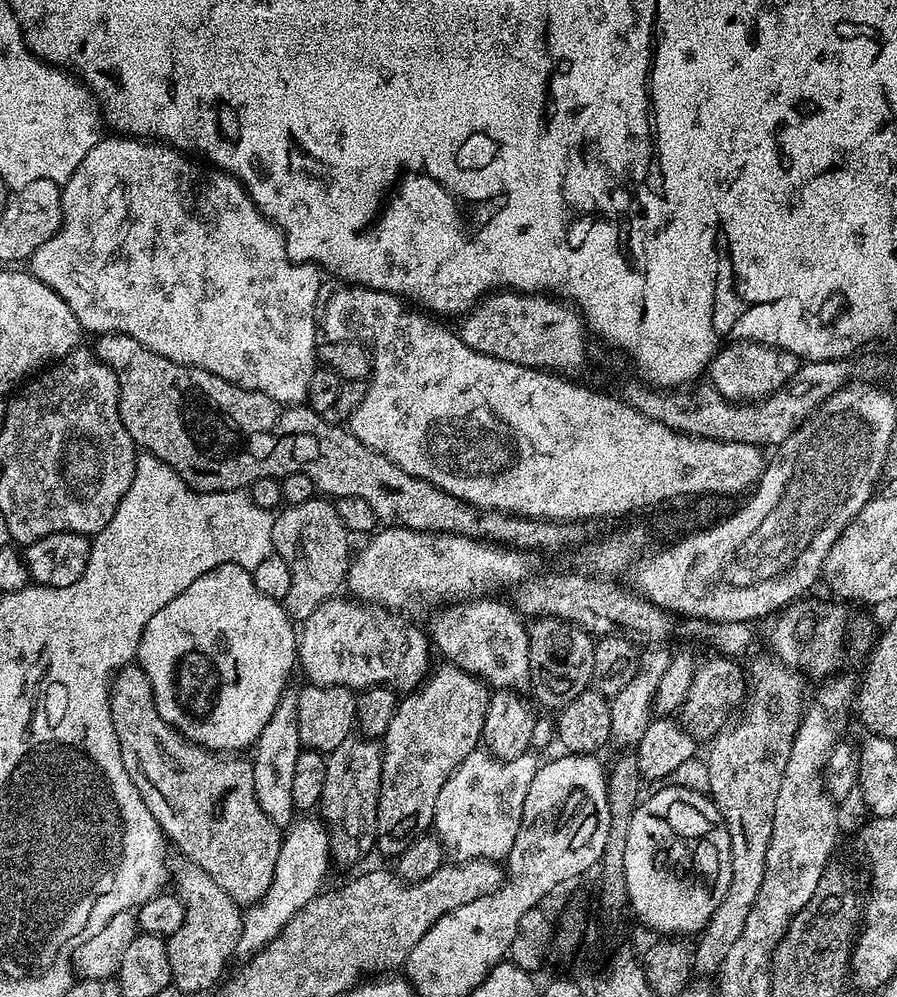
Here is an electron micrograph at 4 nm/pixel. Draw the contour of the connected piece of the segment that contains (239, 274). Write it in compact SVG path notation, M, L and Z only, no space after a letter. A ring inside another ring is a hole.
M108 134L88 151L82 162L78 162L74 174L70 174L70 178L61 187L60 197L60 229L49 240L42 242L38 250L34 250L34 254L26 261L26 268L34 278L38 278L38 282L46 282L46 286L50 286L50 290L54 290L54 294L58 294L58 298L62 298L62 302L66 302L66 306L74 310L74 318L78 318L85 333L121 332L142 342L142 346L154 350L154 354L162 354L162 358L170 358L179 364L218 374L218 378L226 378L226 382L266 394L279 404L300 406L307 401L310 374L318 367L316 336L318 338L322 272L315 264L295 264L289 258L284 235L280 233L279 226L269 222L258 210L258 206L254 206L250 194L241 186L239 180L218 168L205 166L189 158L167 142L157 142L151 138L133 138L123 134Z

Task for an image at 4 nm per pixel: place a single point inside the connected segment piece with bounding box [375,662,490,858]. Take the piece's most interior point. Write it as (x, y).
(439, 724)

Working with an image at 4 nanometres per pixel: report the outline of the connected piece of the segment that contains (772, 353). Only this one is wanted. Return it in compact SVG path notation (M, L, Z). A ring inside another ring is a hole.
M729 342L716 353L708 365L706 376L711 387L721 392L729 402L755 402L783 388L800 369L801 363L799 356L783 352L781 348L751 342Z

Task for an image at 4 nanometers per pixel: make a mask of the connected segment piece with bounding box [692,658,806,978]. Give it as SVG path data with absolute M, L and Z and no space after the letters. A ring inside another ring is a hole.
M767 659L758 661L752 672L750 668L752 689L749 692L747 689L740 721L721 728L707 745L712 803L730 834L730 886L726 886L726 895L718 902L718 910L710 914L710 922L706 922L703 932L699 933L697 940L700 941L692 948L692 971L700 978L715 977L723 968L726 954L730 954L730 946L738 942L754 898L758 898L762 874L766 874L766 850L770 850L774 830L778 786L782 786L782 774L806 707L801 673L785 668L775 659Z

